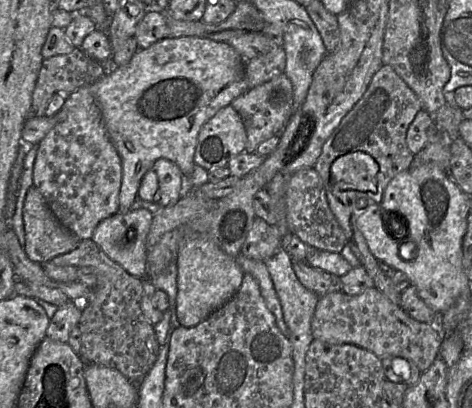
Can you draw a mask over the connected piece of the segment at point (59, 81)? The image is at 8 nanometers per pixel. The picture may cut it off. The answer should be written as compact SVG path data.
M74 48L68 54L56 55L43 59L35 88L32 93L31 107L28 117L41 117L51 97L56 93L69 95L78 88L85 85L92 85L107 72L107 66L89 55L80 48Z

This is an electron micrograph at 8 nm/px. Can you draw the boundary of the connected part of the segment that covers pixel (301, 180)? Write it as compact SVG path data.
M306 168L290 176L285 191L288 231L317 250L341 253L346 236L330 209L326 191L315 168Z

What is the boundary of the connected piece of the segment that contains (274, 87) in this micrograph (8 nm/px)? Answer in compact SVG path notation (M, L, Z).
M281 75L259 86L248 88L234 99L231 107L237 111L246 130L247 142L245 151L254 153L258 145L265 140L279 135L294 112L294 92L290 79Z

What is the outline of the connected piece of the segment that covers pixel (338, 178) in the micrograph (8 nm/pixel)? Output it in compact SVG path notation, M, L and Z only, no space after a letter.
M362 151L340 156L331 166L332 179L341 190L377 192L378 174L378 163Z

